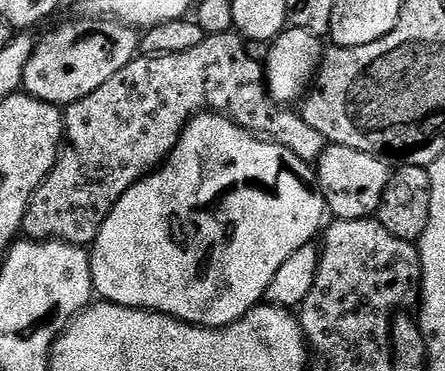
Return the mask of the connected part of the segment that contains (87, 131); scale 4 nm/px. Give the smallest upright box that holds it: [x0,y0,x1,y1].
[23,31,326,248]

